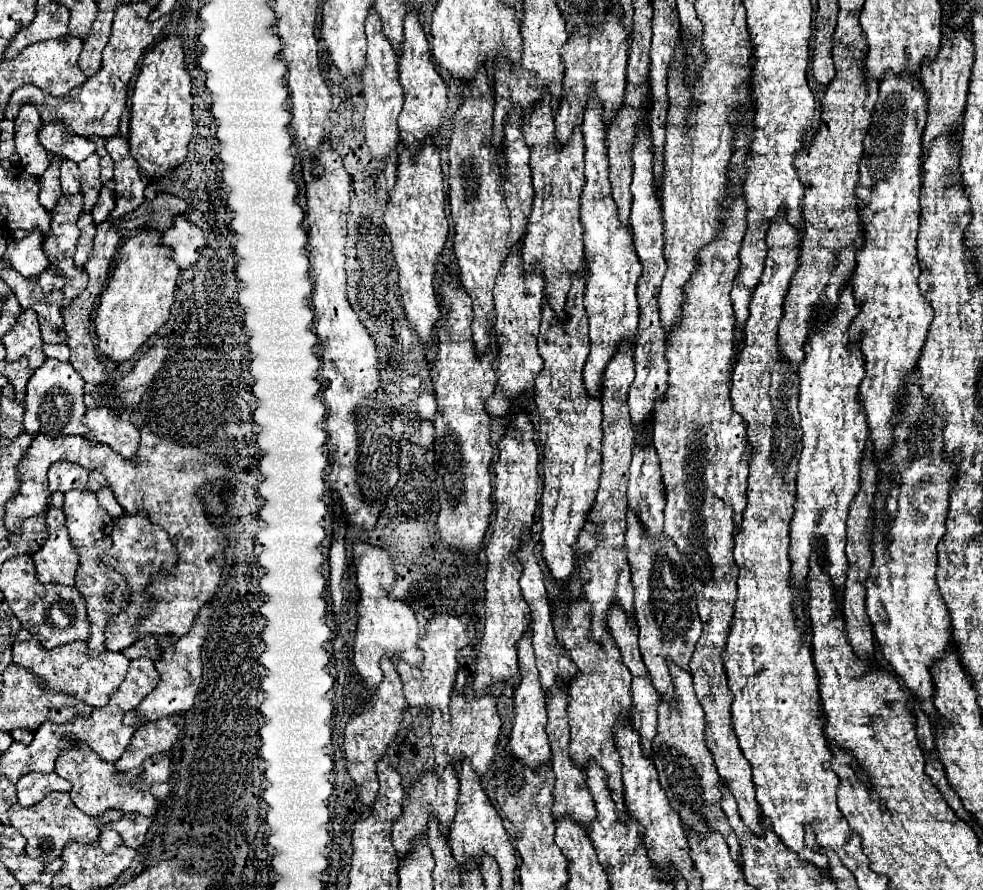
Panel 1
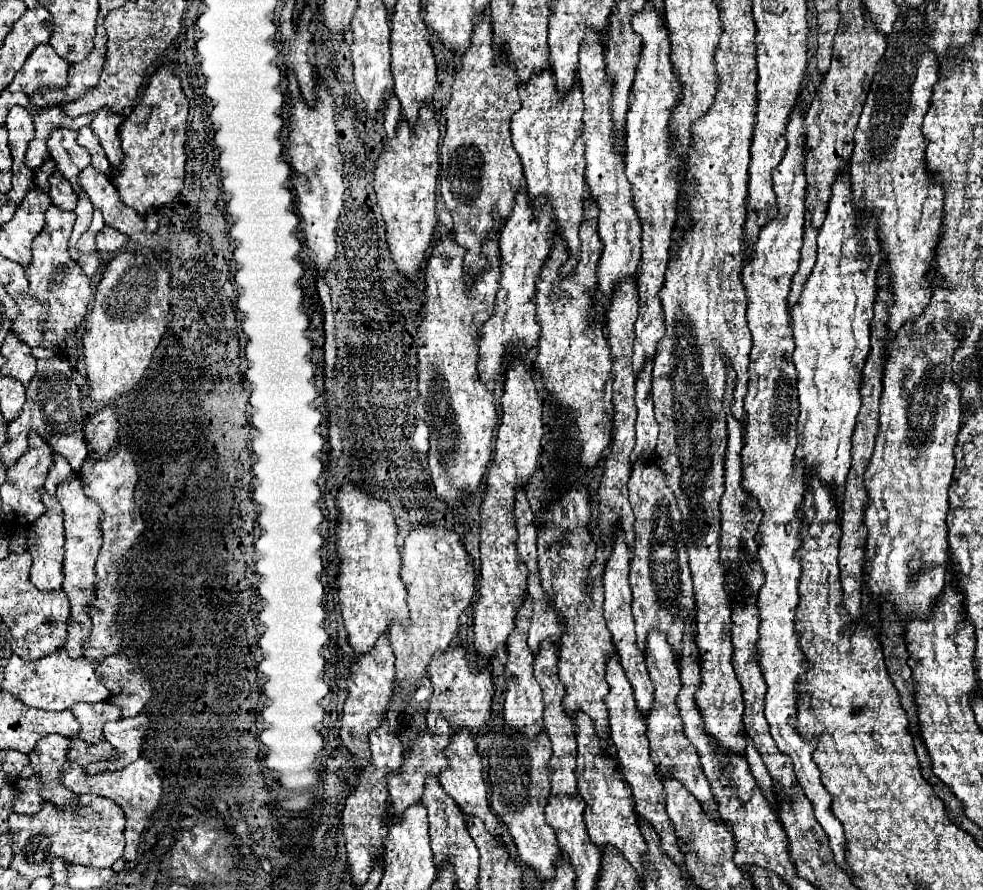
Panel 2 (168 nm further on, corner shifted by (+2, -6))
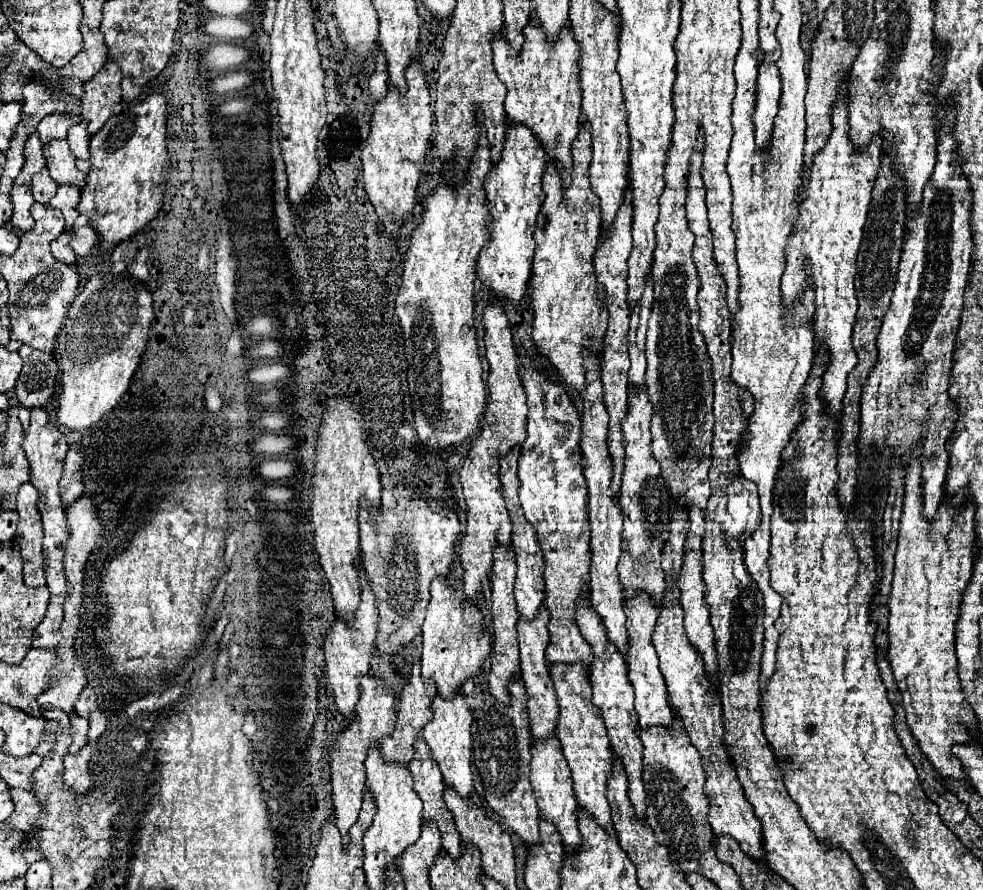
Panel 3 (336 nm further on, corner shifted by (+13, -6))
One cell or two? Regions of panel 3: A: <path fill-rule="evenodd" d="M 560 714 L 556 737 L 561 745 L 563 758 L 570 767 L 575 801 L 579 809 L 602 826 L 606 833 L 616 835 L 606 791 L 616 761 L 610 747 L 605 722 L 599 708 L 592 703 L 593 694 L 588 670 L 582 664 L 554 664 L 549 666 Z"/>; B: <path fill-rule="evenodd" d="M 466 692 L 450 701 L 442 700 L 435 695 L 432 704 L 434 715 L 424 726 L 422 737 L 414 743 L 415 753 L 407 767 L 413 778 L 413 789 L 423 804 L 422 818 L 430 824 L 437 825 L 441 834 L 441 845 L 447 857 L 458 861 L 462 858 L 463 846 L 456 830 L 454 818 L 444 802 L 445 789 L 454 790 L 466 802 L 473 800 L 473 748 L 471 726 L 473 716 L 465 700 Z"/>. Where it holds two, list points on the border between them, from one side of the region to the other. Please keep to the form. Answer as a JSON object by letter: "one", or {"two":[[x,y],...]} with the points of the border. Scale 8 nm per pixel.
{"A":"one","B":{"two":[[422,736],[430,758],[441,774],[442,784],[445,788]]}}

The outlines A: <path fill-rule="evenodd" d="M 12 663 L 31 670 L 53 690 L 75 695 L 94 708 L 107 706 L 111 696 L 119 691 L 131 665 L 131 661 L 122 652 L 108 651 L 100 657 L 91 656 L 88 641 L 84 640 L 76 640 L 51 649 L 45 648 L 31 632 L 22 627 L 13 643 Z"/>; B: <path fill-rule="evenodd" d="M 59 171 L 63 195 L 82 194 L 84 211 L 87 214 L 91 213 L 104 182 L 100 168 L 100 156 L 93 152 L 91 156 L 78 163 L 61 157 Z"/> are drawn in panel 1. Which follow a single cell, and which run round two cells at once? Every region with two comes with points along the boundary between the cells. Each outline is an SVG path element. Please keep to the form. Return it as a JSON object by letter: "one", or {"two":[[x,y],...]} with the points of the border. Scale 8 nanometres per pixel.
{"A":"one","B":{"two":[[78,163],[80,178],[80,192]]}}

